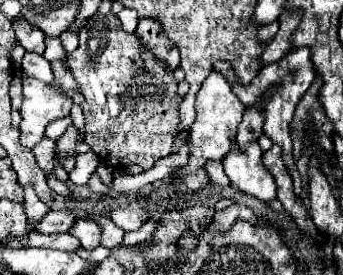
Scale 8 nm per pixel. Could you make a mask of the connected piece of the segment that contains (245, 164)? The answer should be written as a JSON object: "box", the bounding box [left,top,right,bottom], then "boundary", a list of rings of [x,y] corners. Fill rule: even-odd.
{"box":[223,141,277,203],"boundary":[[[257,141],[249,143],[249,147],[237,147],[237,143],[233,143],[223,159],[223,169],[237,189],[269,203],[275,199],[277,187],[271,173],[263,167],[261,155],[263,151]]]}

